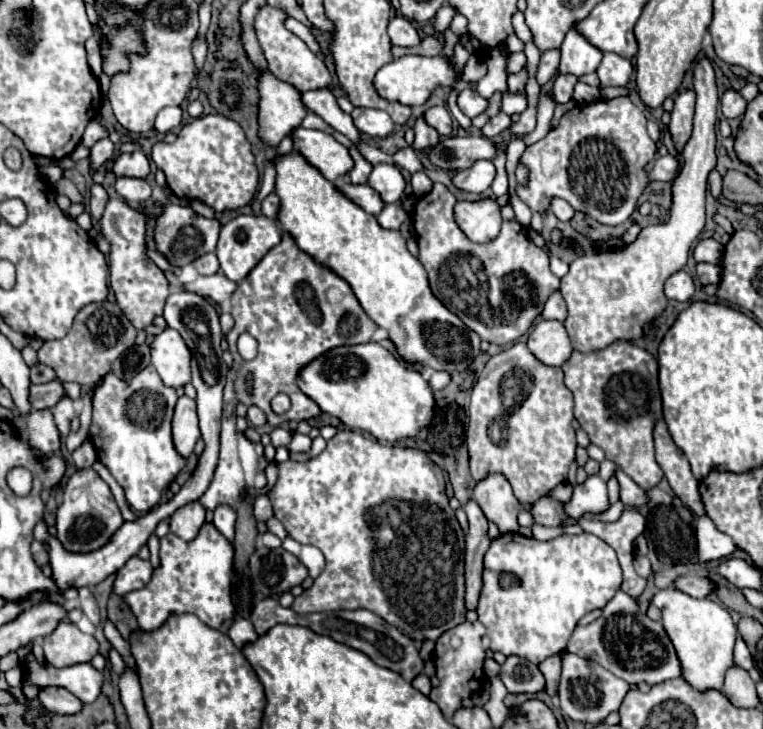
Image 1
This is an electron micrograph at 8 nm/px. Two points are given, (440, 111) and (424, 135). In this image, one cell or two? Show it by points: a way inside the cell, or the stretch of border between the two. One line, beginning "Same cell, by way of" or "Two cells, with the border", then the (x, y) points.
Two cells, with the border (423, 115), (425, 122), (429, 126), (432, 126), (435, 130), (437, 130), (441, 138)

